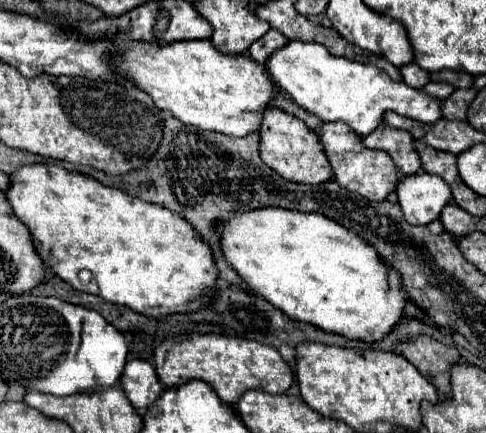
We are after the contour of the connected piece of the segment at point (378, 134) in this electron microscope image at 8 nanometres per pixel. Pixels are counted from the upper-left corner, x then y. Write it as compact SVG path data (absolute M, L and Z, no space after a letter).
M380 124L378 130L362 138L362 144L366 148L378 148L388 152L402 174L416 174L420 170L420 158L414 150L414 142L408 132Z

